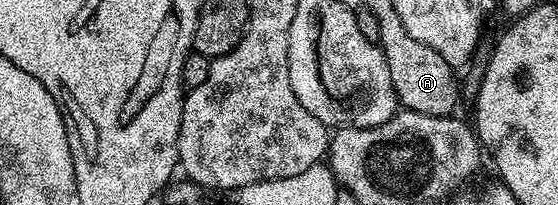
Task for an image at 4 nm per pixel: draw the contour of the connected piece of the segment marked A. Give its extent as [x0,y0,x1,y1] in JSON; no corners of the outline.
[384,30,459,116]

